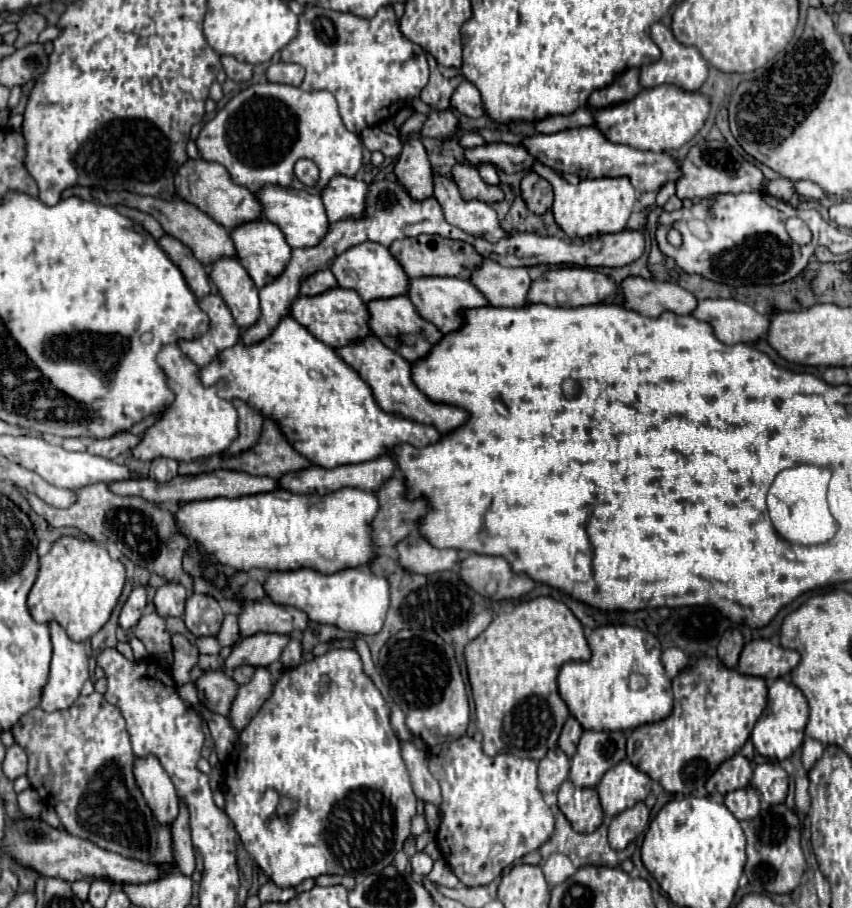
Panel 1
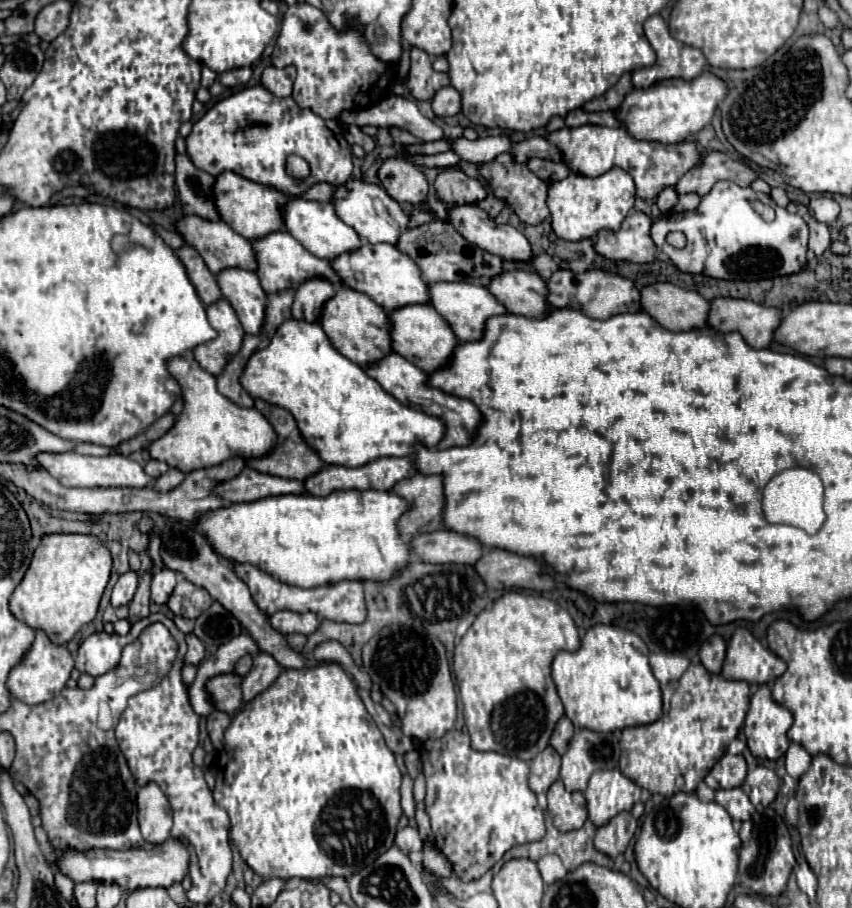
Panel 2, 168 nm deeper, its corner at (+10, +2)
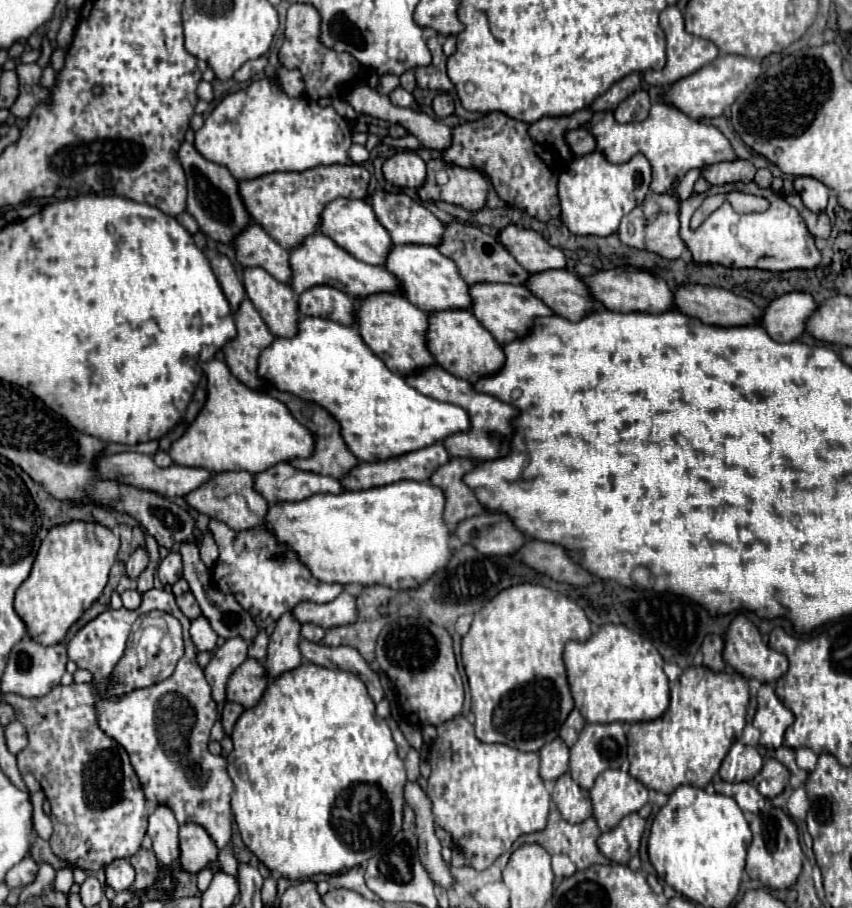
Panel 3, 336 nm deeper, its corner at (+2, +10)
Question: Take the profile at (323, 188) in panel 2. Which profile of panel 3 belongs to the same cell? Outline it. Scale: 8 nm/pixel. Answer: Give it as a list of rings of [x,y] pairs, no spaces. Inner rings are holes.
[[[318,165],[314,169],[306,171],[276,171],[262,175],[258,179],[242,181],[240,183],[240,195],[242,201],[252,215],[252,219],[262,225],[262,229],[278,241],[284,249],[296,249],[304,243],[304,239],[320,229],[320,215],[324,207],[338,199],[364,199],[368,197],[368,185],[370,185],[370,173],[362,165]]]

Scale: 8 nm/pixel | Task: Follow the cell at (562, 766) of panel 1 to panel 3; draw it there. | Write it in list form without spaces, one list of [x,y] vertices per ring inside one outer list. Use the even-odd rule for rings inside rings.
[[[556,737],[552,743],[546,743],[540,749],[540,777],[544,781],[556,781],[568,771],[568,747]]]

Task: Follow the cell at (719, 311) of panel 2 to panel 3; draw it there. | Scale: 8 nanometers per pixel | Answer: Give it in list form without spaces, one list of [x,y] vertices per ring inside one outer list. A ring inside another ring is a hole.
[[[788,293],[774,299],[764,311],[762,327],[774,341],[794,341],[804,333],[806,321],[818,309],[818,303],[808,293]]]

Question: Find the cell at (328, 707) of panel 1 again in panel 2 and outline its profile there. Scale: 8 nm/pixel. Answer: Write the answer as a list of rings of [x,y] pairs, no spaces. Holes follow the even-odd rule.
[[[320,661],[316,667],[282,671],[278,675],[278,679],[264,693],[254,697],[250,703],[246,703],[234,715],[230,727],[226,729],[224,738],[226,738],[225,747],[218,755],[218,767],[224,775],[220,775],[220,779],[216,783],[214,799],[220,807],[226,809],[226,813],[230,817],[230,839],[238,847],[242,859],[262,879],[272,879],[272,877],[282,877],[282,879],[292,879],[292,877],[300,877],[300,879],[306,879],[306,877],[314,877],[314,879],[348,877],[348,875],[364,869],[366,865],[370,865],[386,849],[392,847],[394,835],[396,835],[396,825],[398,825],[398,819],[402,817],[402,809],[400,809],[402,773],[396,765],[394,753],[386,747],[380,729],[376,727],[374,719],[366,711],[354,681],[350,679],[350,675],[338,663]]]

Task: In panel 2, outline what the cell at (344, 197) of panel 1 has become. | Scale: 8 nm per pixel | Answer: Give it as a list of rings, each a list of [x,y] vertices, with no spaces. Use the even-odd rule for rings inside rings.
[[[350,179],[346,185],[338,187],[338,193],[334,193],[334,211],[346,225],[350,225],[362,239],[370,243],[396,243],[398,237],[408,229],[408,217],[406,211],[400,209],[400,205],[378,185],[366,183],[362,179]]]

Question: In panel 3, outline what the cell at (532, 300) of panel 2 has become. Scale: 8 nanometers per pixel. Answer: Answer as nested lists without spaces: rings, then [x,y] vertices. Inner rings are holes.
[[[566,269],[530,275],[526,287],[556,315],[568,321],[580,321],[586,317],[586,313],[596,309],[596,299],[590,295],[590,287],[578,275]]]

